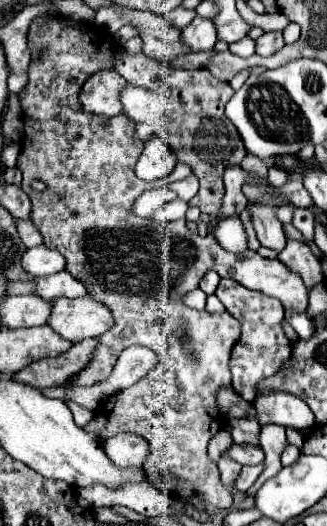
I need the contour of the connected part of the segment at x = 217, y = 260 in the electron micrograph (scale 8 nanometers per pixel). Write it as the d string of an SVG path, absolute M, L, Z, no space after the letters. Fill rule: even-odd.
M38 16L38 18L32 20L30 30L28 30L28 48L30 48L30 58L32 58L32 60L30 60L30 66L28 66L28 84L26 84L26 88L18 94L20 104L22 104L22 110L24 110L24 127L21 141L22 148L17 160L17 167L21 170L22 174L24 174L24 180L22 180L20 186L22 186L22 190L30 196L30 202L32 202L30 222L32 222L32 224L38 228L38 232L42 234L44 246L46 246L46 248L58 250L58 252L66 258L66 272L72 272L72 276L74 276L76 280L82 280L82 284L84 284L86 290L88 290L88 296L94 298L94 300L98 300L100 304L106 304L106 308L110 308L110 312L112 312L112 316L114 316L114 328L110 328L104 336L98 336L98 338L96 338L98 344L96 344L96 348L94 348L92 360L86 364L86 368L82 368L82 372L74 374L64 386L66 386L66 388L74 388L74 386L94 386L94 384L98 384L98 382L104 382L104 380L112 374L112 368L114 368L114 364L116 364L116 358L118 358L118 354L120 354L124 348L134 346L134 344L152 348L152 352L156 352L156 354L160 356L160 360L158 360L158 364L150 370L150 374L144 376L142 380L138 380L132 388L122 390L120 394L110 396L110 398L108 398L108 404L102 406L102 408L96 412L94 420L88 422L88 424L84 426L84 430L94 432L100 440L106 440L106 438L110 438L110 436L114 436L114 434L118 434L118 432L134 432L134 434L140 434L140 436L146 438L148 444L150 444L150 454L148 454L143 466L146 473L154 478L156 488L165 491L166 484L164 479L176 476L176 478L182 480L180 496L190 496L190 494L196 492L202 500L206 500L206 502L210 502L210 504L214 504L214 506L218 506L218 508L230 508L230 506L232 506L232 496L230 496L230 494L226 492L226 488L220 484L218 470L216 470L216 466L208 460L206 446L208 446L208 440L214 436L216 428L218 428L218 426L226 426L224 416L216 410L214 396L216 396L216 390L218 390L220 386L224 386L224 384L230 386L228 358L230 358L232 346L236 344L236 340L238 340L238 336L240 336L240 324L238 324L226 310L220 312L220 314L212 314L212 312L208 312L208 310L190 310L190 308L182 306L178 300L180 300L182 294L186 294L186 292L198 288L200 278L202 278L208 270L218 272L222 278L234 278L236 282L246 284L246 288L256 288L258 292L275 297L281 301L284 309L294 308L296 312L304 312L306 310L306 304L308 304L308 288L306 288L304 280L302 280L294 270L286 268L286 264L282 264L278 258L268 260L268 258L262 258L262 256L260 256L258 252L254 252L254 250L248 250L246 254L230 254L230 252L222 250L222 248L216 244L216 240L214 240L212 234L208 234L208 236L204 236L204 238L202 238L202 236L190 234L188 228L186 228L186 220L176 220L176 222L172 222L172 224L158 224L158 222L154 222L154 220L144 220L144 218L132 216L130 208L132 208L134 200L144 192L144 190L142 190L142 180L138 180L138 176L134 174L134 166L136 166L138 156L141 155L144 149L144 143L139 140L134 140L134 124L132 124L128 118L122 118L122 116L106 118L106 116L86 114L86 112L82 112L80 102L78 102L78 92L80 92L82 84L86 82L86 78L92 76L92 74L98 72L98 70L112 68L112 58L114 58L114 52L112 52L112 50L114 50L114 46L116 46L114 38L112 38L108 32L102 32L100 28L94 28L94 24L90 24L90 22L80 22L80 20L66 18L66 16L50 16L50 18ZM32 180L42 180L42 182L48 186L48 190L46 190L46 192L36 192L36 190L32 188Z

